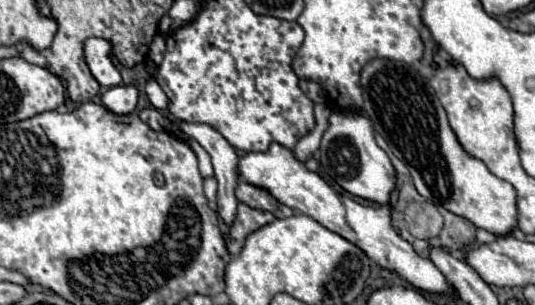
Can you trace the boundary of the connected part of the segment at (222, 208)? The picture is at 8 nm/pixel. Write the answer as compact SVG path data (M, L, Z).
M173 121L176 126L190 138L194 138L212 158L212 166L218 180L218 214L226 226L230 226L236 218L238 200L234 196L234 186L238 180L238 154L228 144L228 140L210 124L188 124L183 121Z

